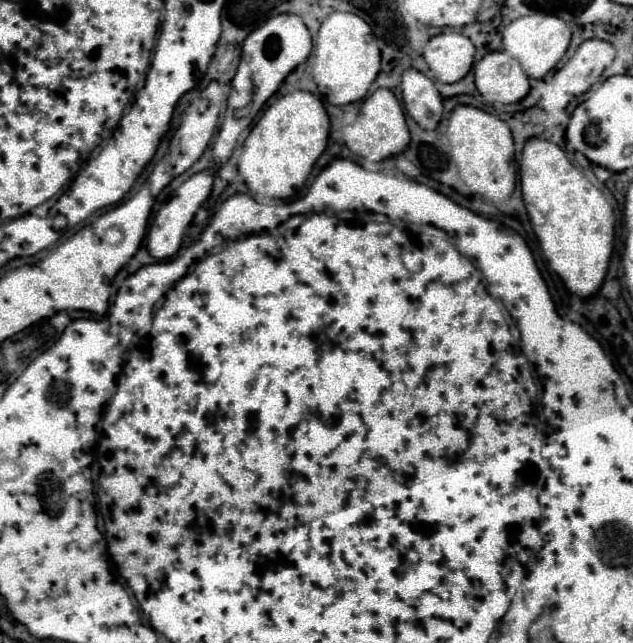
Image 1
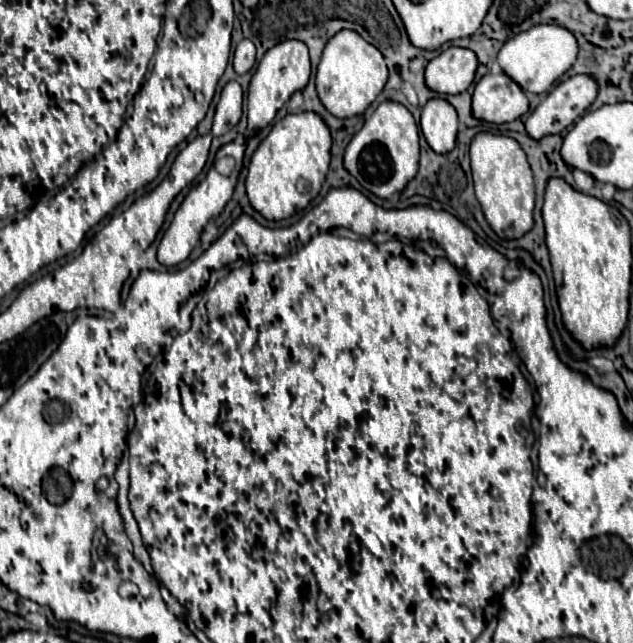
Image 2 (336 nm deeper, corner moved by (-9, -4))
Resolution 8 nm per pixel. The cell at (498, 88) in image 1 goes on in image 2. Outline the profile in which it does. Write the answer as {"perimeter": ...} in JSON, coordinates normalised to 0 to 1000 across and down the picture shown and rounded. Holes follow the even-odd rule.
{"perimeter":[[[766,117],[747,145],[747,179],[773,191],[814,188],[836,173],[836,154],[829,142],[801,117]]]}

